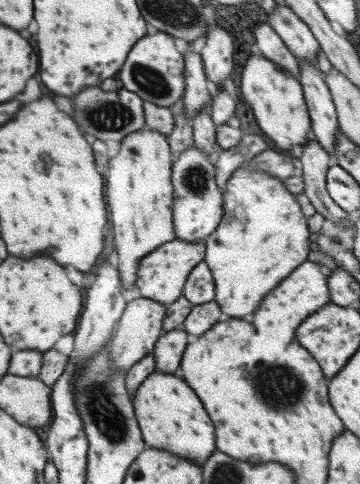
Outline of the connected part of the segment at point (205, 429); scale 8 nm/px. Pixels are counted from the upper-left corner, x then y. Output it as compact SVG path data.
M151 372L135 390L132 406L145 448L166 451L175 457L202 465L215 450L213 426L199 398L178 373Z

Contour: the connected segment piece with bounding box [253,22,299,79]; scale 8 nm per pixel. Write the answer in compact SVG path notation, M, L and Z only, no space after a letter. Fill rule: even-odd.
M267 22L257 24L257 28L253 30L253 38L255 38L255 48L259 50L262 58L277 64L296 79L299 78L298 61L289 53L285 44L278 38L278 34L275 34Z

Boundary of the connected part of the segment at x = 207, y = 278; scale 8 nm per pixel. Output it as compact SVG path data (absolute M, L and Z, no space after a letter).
M199 262L187 275L182 296L192 305L197 305L213 300L214 292L213 276L207 266Z

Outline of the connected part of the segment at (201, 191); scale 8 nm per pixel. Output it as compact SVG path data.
M192 145L172 159L170 171L171 195L173 195L171 219L173 219L175 239L187 243L205 242L205 238L215 231L221 218L221 196L215 184L213 161Z

